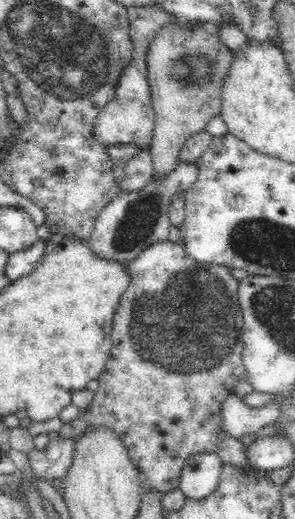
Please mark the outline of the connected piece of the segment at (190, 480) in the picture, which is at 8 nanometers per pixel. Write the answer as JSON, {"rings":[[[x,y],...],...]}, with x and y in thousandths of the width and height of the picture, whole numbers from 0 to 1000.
{"rings":[[[725,873],[641,879],[607,917],[607,940],[634,960],[702,958],[736,938],[753,896]]]}

